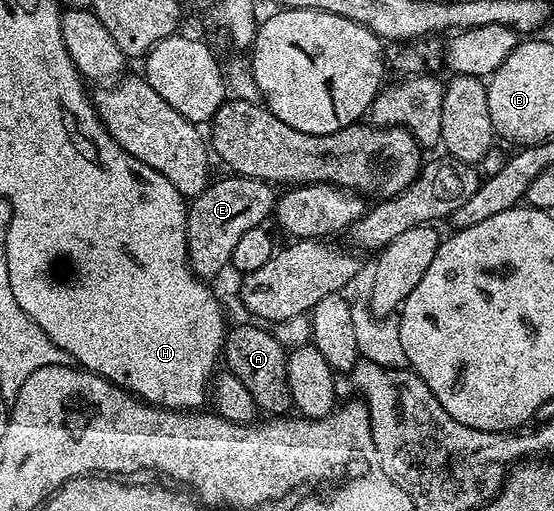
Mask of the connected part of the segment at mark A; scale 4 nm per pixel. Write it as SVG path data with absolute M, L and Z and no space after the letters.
M260 324L233 325L225 337L222 358L225 363L228 361L227 373L234 375L242 384L246 384L250 396L254 396L257 407L263 413L265 410L265 415L284 416L293 409L290 384L286 376L286 346L285 343L278 341L271 329Z

